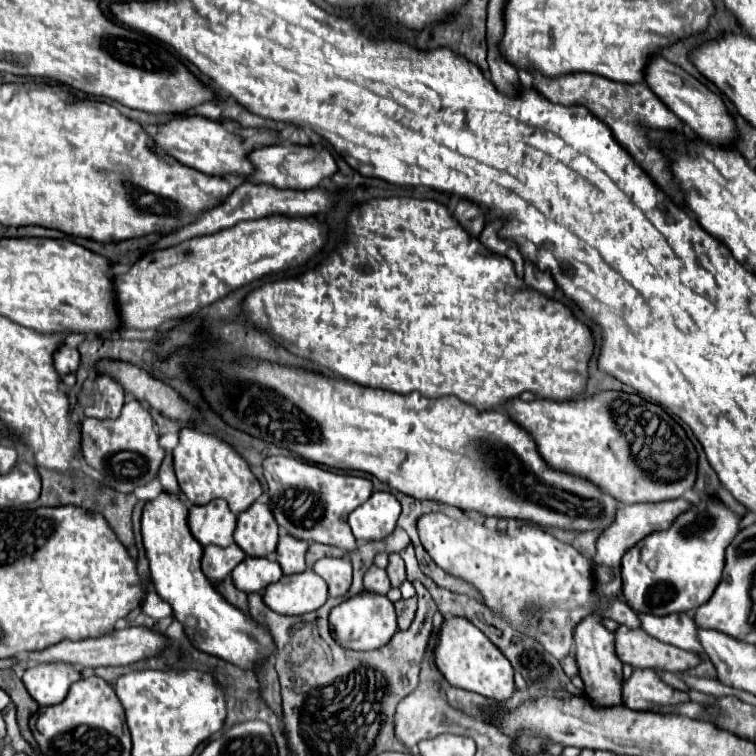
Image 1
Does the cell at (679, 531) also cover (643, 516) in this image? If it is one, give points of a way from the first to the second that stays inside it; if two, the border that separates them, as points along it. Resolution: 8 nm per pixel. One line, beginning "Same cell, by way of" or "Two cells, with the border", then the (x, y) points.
Two cells, with the border (637, 544), (654, 532), (670, 529), (673, 521), (676, 521), (676, 518), (681, 513), (687, 512), (692, 507)

